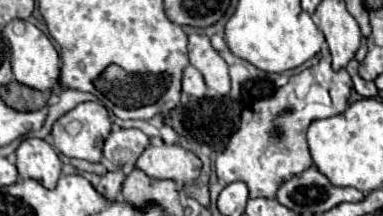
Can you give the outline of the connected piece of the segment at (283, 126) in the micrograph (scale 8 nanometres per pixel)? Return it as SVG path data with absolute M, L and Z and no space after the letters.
M322 55L320 63L290 77L290 81L272 97L260 99L242 111L238 131L230 137L228 147L216 157L216 173L220 181L226 185L244 181L252 199L274 199L278 187L286 183L286 179L292 179L312 167L312 157L306 143L308 125L316 119L340 115L346 109L352 91L348 71L334 71L330 61L330 55Z

